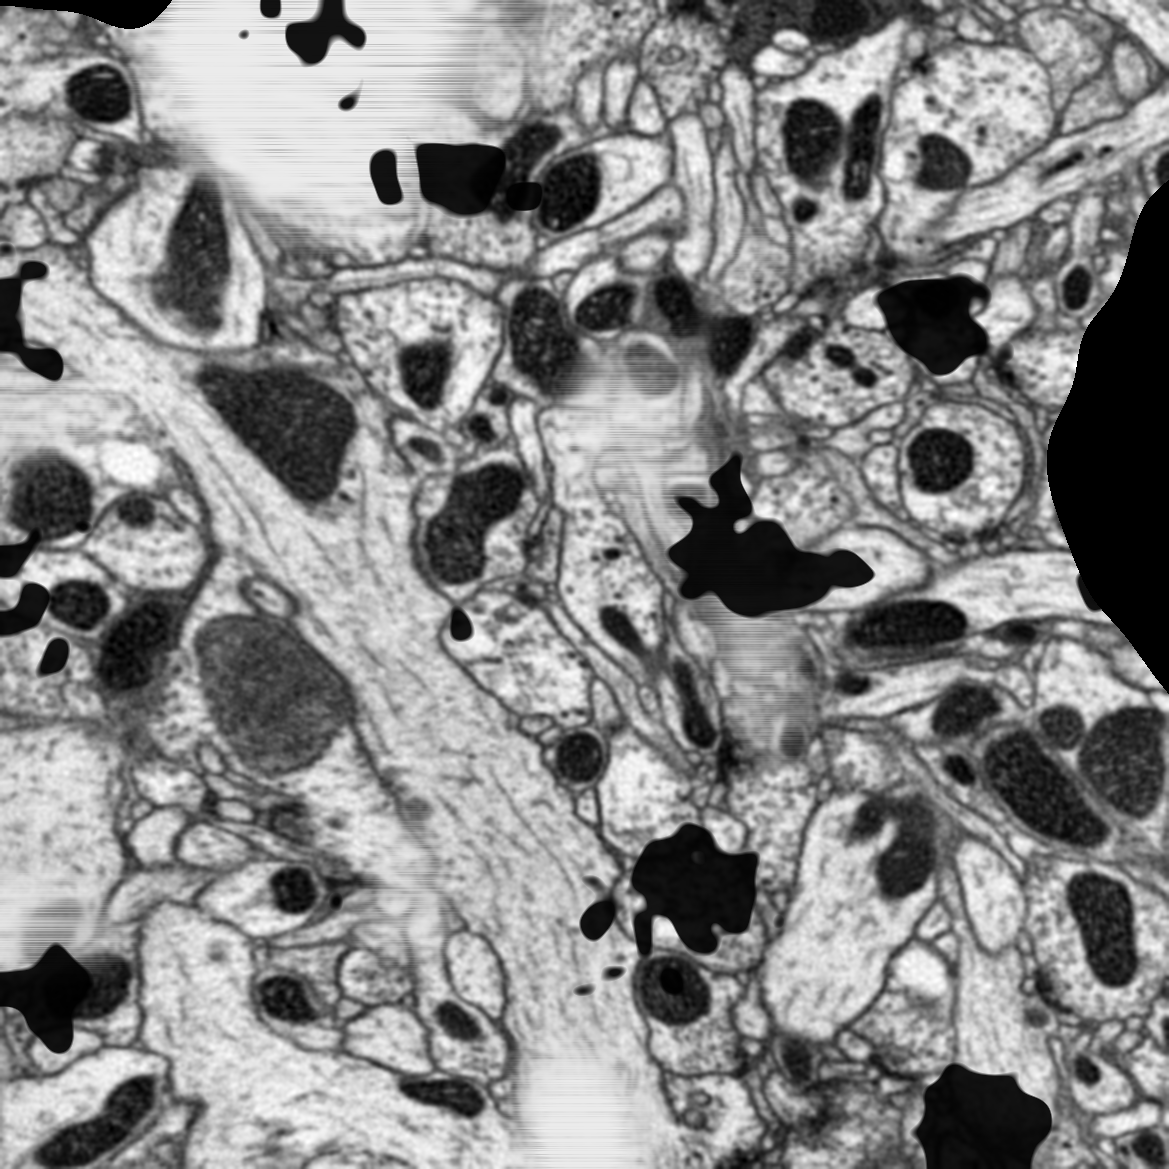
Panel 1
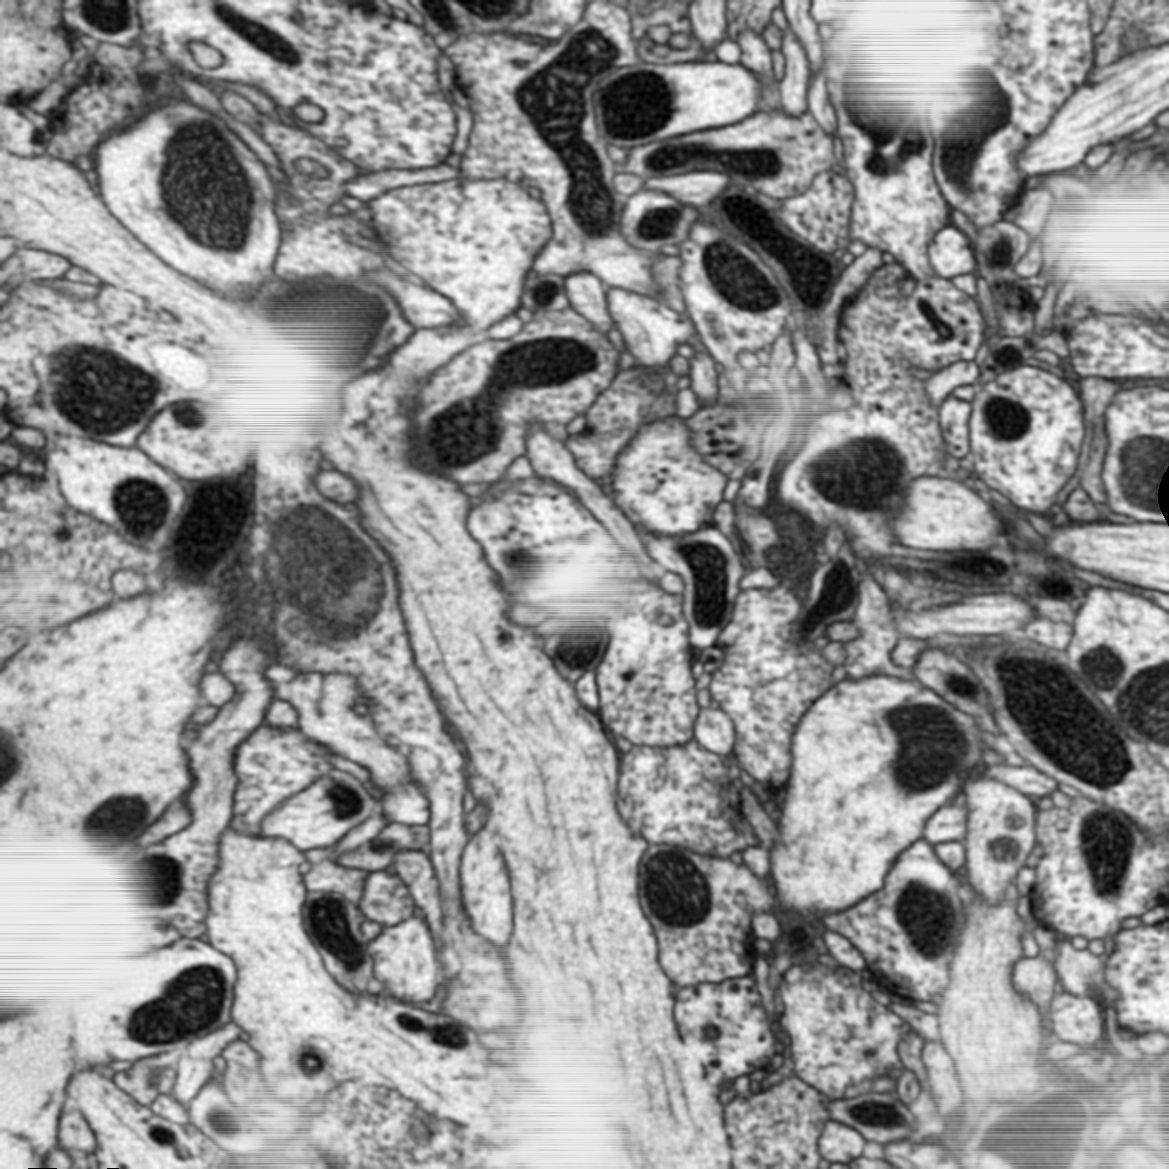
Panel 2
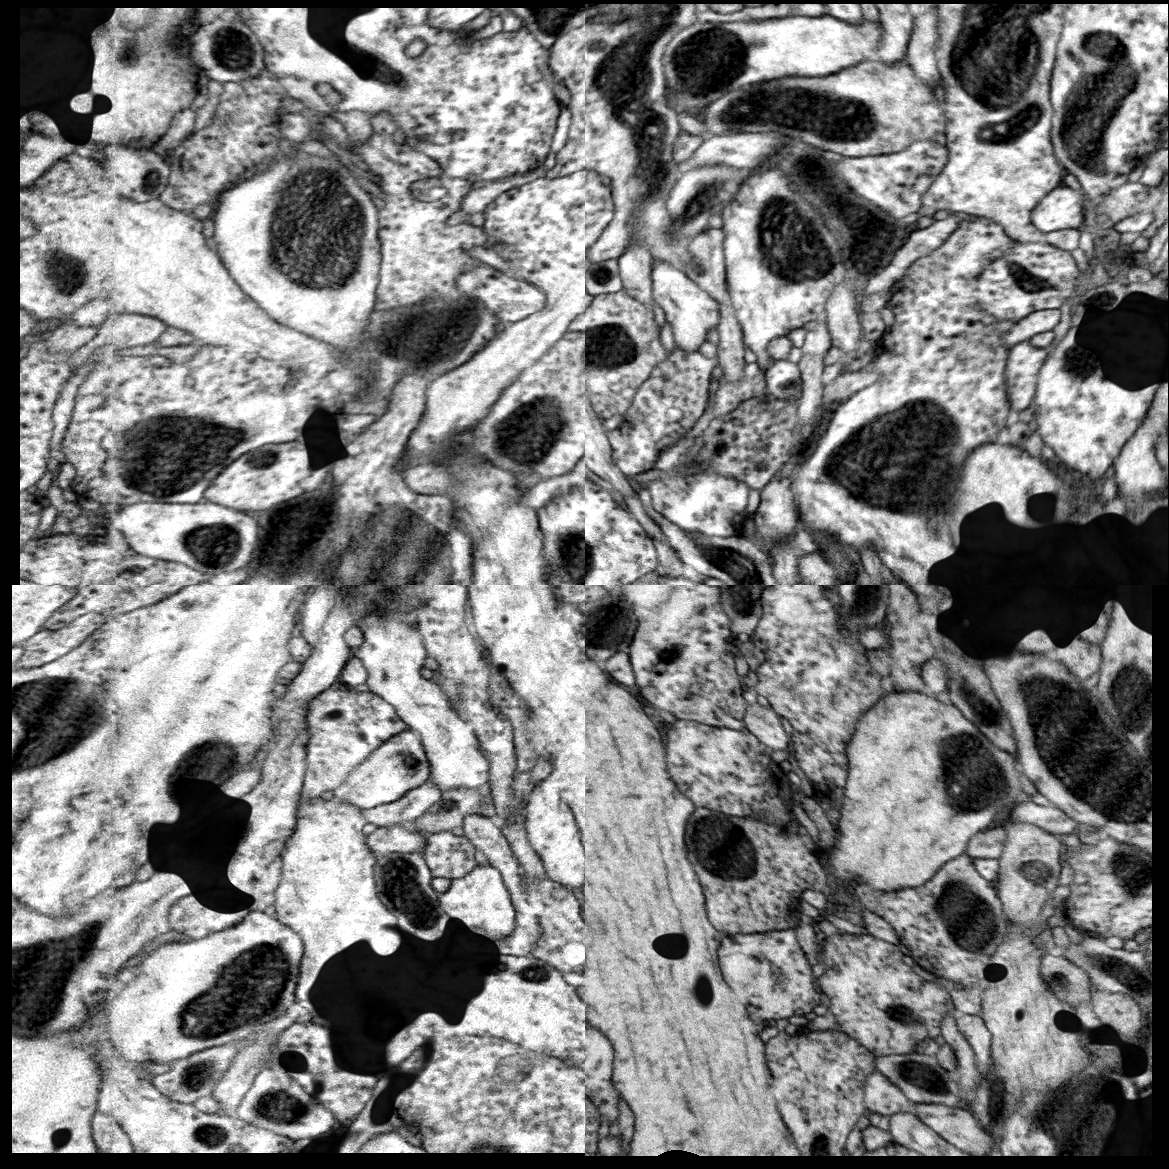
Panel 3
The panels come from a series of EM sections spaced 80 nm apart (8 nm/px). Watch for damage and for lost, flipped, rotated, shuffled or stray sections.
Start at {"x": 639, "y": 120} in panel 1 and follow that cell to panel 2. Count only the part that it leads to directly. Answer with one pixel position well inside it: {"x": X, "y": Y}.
{"x": 709, "y": 14}

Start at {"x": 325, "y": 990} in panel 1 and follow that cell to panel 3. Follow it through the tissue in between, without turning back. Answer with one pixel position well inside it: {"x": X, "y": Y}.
{"x": 384, "y": 840}

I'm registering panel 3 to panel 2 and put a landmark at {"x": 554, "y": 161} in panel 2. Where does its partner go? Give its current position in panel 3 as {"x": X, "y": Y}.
{"x": 618, "y": 137}

